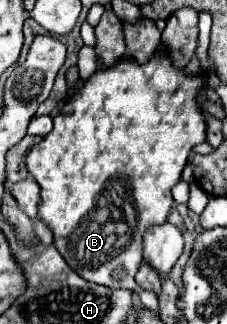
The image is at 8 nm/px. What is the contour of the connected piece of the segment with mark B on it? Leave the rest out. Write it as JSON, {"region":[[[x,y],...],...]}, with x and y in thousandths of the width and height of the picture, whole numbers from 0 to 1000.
{"region":[[[714,136],[678,154],[678,167],[617,198],[590,173],[555,173],[529,179],[502,204],[432,216],[405,241],[388,241],[370,253],[370,265],[317,290],[256,358],[238,358],[238,395],[211,420],[194,420],[194,432],[150,451],[115,488],[115,512],[123,531],[159,549],[159,562],[176,568],[176,667],[194,685],[211,685],[229,722],[238,722],[238,759],[256,765],[256,778],[282,790],[282,802],[300,809],[300,821],[317,821],[317,833],[335,833],[370,864],[388,870],[423,870],[423,877],[458,877],[476,889],[564,889],[590,895],[608,889],[608,877],[590,870],[590,846],[626,809],[626,722],[643,716],[652,698],[670,691],[714,691],[740,667],[740,648],[758,636],[758,599],[749,580],[793,556],[802,525],[828,506],[828,481],[846,469],[846,457],[863,444],[907,438],[907,370],[899,370],[899,333],[872,315],[872,296],[890,284],[916,278],[916,235],[890,216],[863,216],[846,235],[828,235],[811,222],[811,210],[775,210],[758,179],[740,179],[731,154],[714,148]]]}

